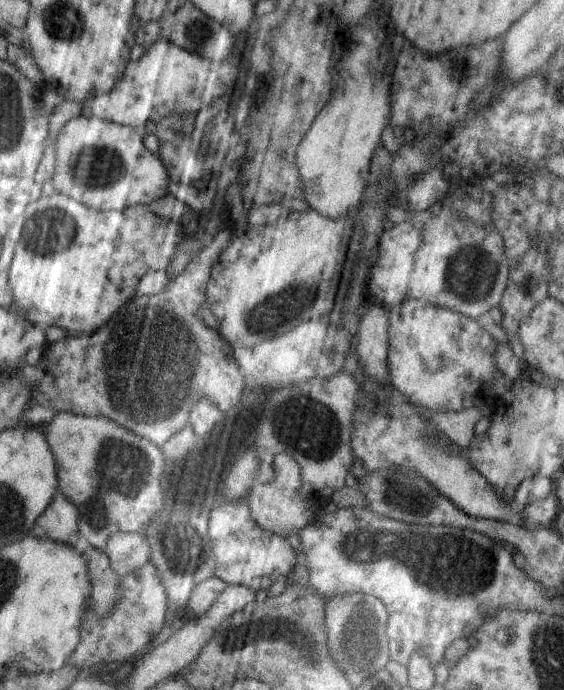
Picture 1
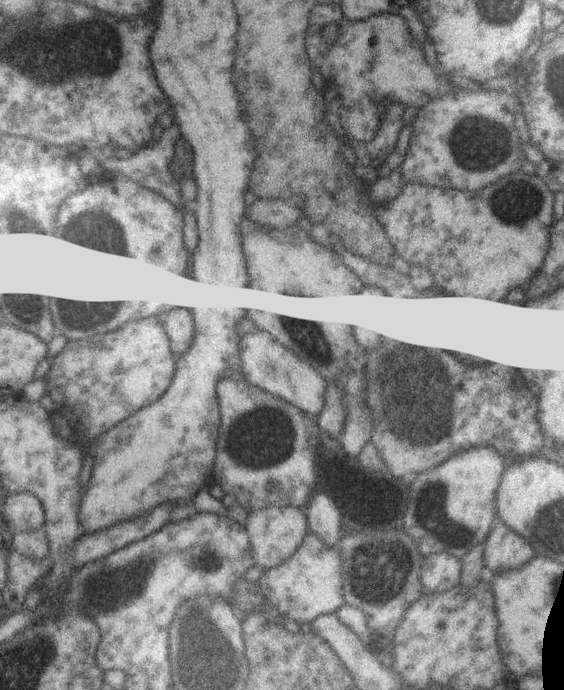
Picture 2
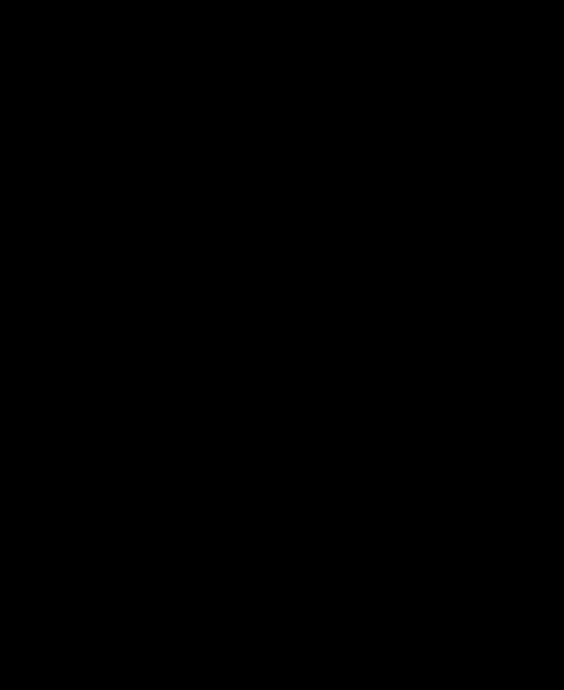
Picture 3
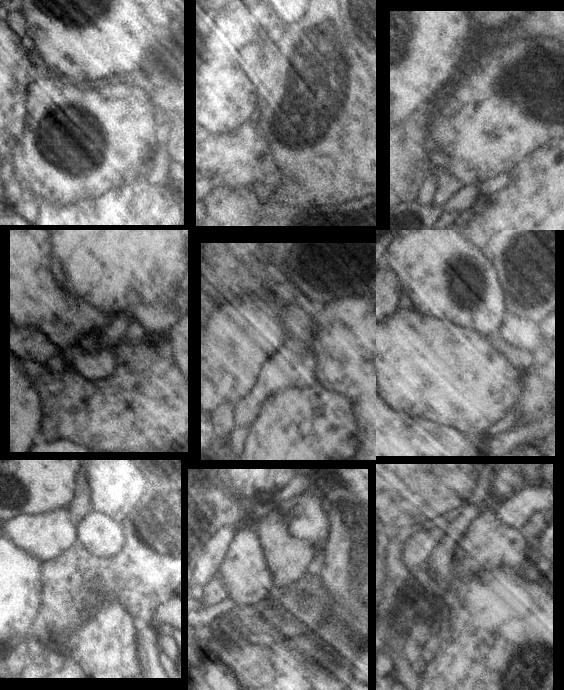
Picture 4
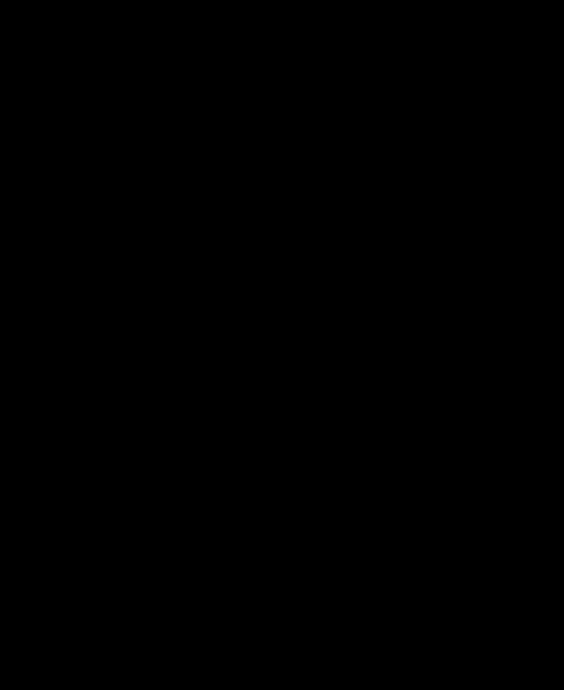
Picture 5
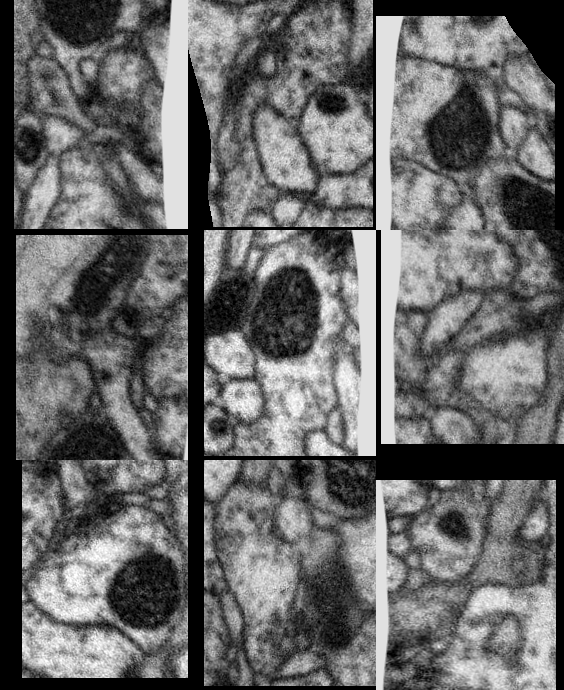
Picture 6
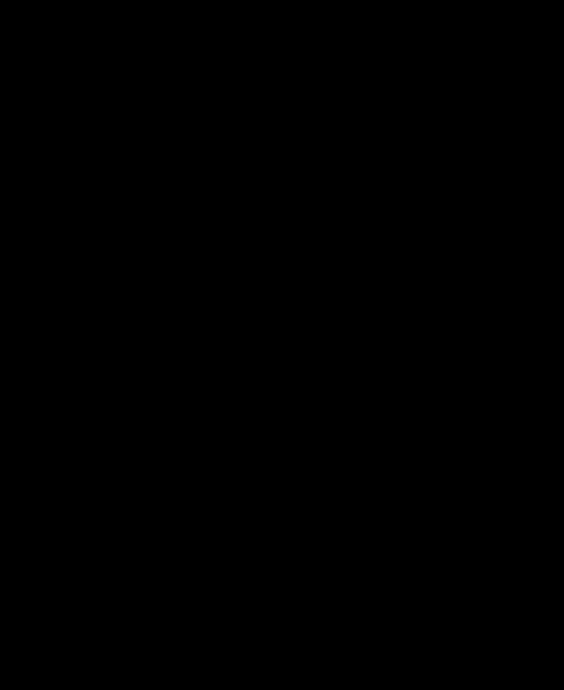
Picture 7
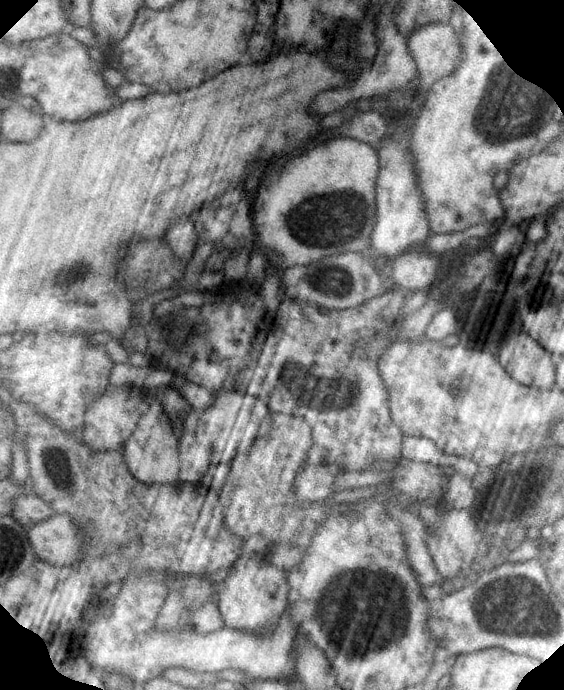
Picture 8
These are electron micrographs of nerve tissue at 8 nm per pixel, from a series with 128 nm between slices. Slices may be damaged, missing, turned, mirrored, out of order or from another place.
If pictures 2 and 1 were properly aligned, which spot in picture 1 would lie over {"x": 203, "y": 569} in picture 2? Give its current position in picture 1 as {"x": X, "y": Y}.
{"x": 359, "y": 555}

